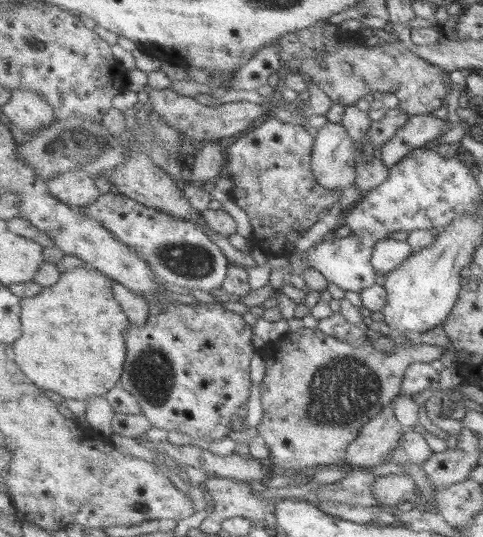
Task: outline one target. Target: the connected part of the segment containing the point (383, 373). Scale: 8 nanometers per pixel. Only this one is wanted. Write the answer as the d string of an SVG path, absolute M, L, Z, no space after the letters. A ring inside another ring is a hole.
M319 326L316 329L313 328L303 328L298 332L288 332L281 339L265 343L265 346L259 349L259 354L268 362L268 372L263 379L261 384L261 401L264 408L264 417L259 424L260 434L265 440L265 445L268 445L270 449L270 462L277 464L279 467L286 469L290 472L310 472L313 467L323 467L323 466L337 466L348 458L348 448L355 442L361 434L362 429L368 422L371 422L378 414L384 412L395 400L397 400L402 394L402 389L404 388L404 380L406 374L408 373L408 368L416 362L439 360L445 350L449 348L433 346L426 343L409 345L395 344L396 349L391 353L383 353L375 346L369 338L367 338L367 347L357 348L351 343L347 343L337 337L325 334L321 331Z

